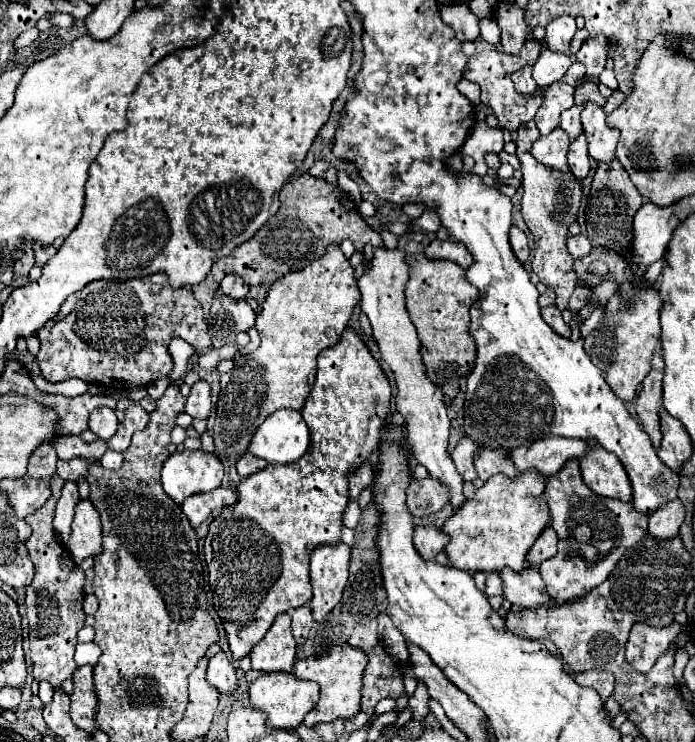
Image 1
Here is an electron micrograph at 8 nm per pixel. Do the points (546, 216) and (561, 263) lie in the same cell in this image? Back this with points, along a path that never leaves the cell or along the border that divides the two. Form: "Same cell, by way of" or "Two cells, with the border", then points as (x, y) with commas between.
Same cell, by way of (553, 240)

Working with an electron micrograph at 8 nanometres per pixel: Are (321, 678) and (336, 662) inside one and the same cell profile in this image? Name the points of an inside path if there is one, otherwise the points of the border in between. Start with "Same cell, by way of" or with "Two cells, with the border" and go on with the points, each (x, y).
Same cell, by way of (328, 670)

